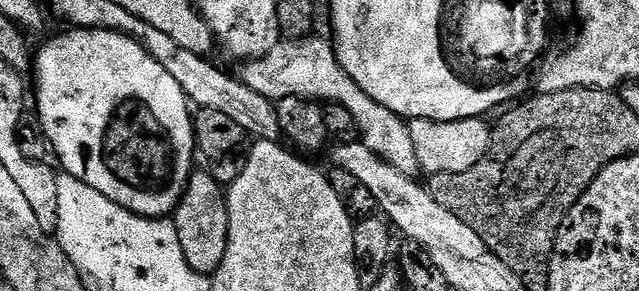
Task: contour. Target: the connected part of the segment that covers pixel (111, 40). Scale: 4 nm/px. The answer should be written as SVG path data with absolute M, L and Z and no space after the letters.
M69 28L69 33L60 33L57 37L52 37L39 50L34 53L34 74L36 73L36 106L34 112L40 118L46 139L52 144L52 151L55 160L60 160L59 168L63 172L69 173L74 179L82 179L94 191L102 191L106 199L114 199L126 211L134 215L143 217L171 218L175 214L176 208L180 206L180 201L184 198L184 192L188 186L189 179L192 178L194 166L192 160L197 160L196 152L196 126L194 124L194 113L190 108L187 95L178 87L178 79L162 67L154 58L146 52L143 45L135 37L129 37L127 33L118 33L115 29L78 29Z

